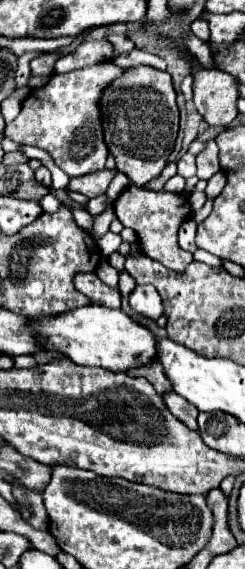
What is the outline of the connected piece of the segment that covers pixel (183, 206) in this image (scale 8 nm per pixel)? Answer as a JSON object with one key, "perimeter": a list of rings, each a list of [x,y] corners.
{"perimeter":[[[130,185],[114,203],[114,211],[116,217],[120,219],[120,223],[124,227],[134,229],[134,233],[138,235],[138,243],[140,243],[140,251],[150,257],[160,261],[164,267],[182,273],[192,261],[192,253],[182,251],[178,245],[178,229],[180,225],[192,217],[192,209],[190,203],[184,195],[180,193],[168,193],[168,191],[148,191],[136,185]]]}

